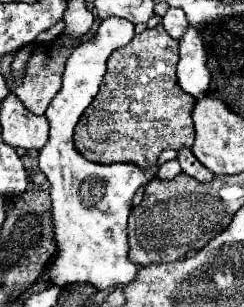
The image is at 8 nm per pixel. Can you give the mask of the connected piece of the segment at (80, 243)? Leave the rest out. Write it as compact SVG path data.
M104 19L94 39L80 43L68 57L62 75L62 89L44 113L50 123L50 139L40 151L38 167L50 181L54 235L60 251L48 277L60 287L68 283L92 283L96 289L126 285L136 277L140 267L128 259L126 221L132 211L136 191L156 177L158 163L148 169L132 163L92 163L76 151L72 139L80 115L98 93L106 73L106 59L114 49L124 47L132 37L132 23L124 23L124 19Z

